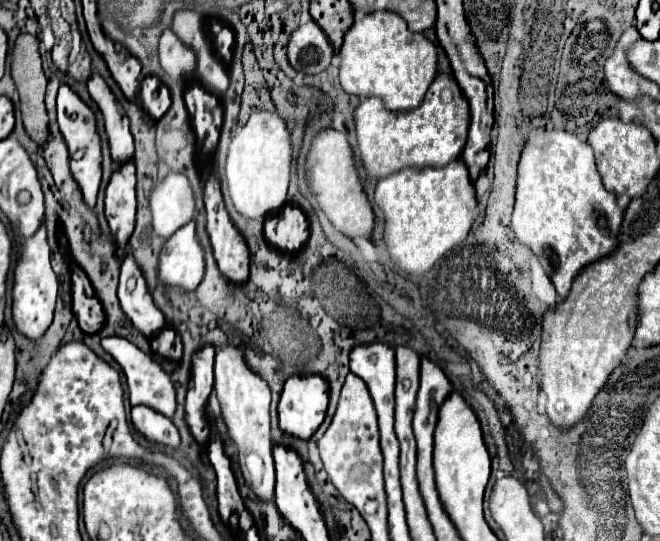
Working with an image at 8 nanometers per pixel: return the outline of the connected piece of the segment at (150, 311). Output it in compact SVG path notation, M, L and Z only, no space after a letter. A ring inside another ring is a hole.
M132 255L122 261L120 271L120 285L118 285L118 299L120 307L132 325L146 337L160 333L166 327L162 311L152 303L152 297L146 289L146 281L138 265L134 263ZM130 277L134 277L134 285L130 285Z

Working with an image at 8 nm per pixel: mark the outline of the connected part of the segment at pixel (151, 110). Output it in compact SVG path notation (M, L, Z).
M146 77L140 83L138 101L140 101L144 115L148 115L152 119L160 119L170 107L170 91L156 77Z

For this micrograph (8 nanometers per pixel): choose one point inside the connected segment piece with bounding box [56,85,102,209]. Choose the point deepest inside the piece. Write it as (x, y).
(77, 124)

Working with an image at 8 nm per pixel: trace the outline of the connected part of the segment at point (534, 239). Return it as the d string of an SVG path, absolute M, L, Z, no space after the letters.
M532 127L532 131L528 131L526 143L522 145L522 153L518 161L516 205L512 213L512 229L514 229L516 239L538 257L538 261L542 263L544 271L552 279L562 299L568 295L572 279L586 265L614 251L620 223L622 223L622 211L616 205L616 197L608 193L602 185L592 147L564 129Z

